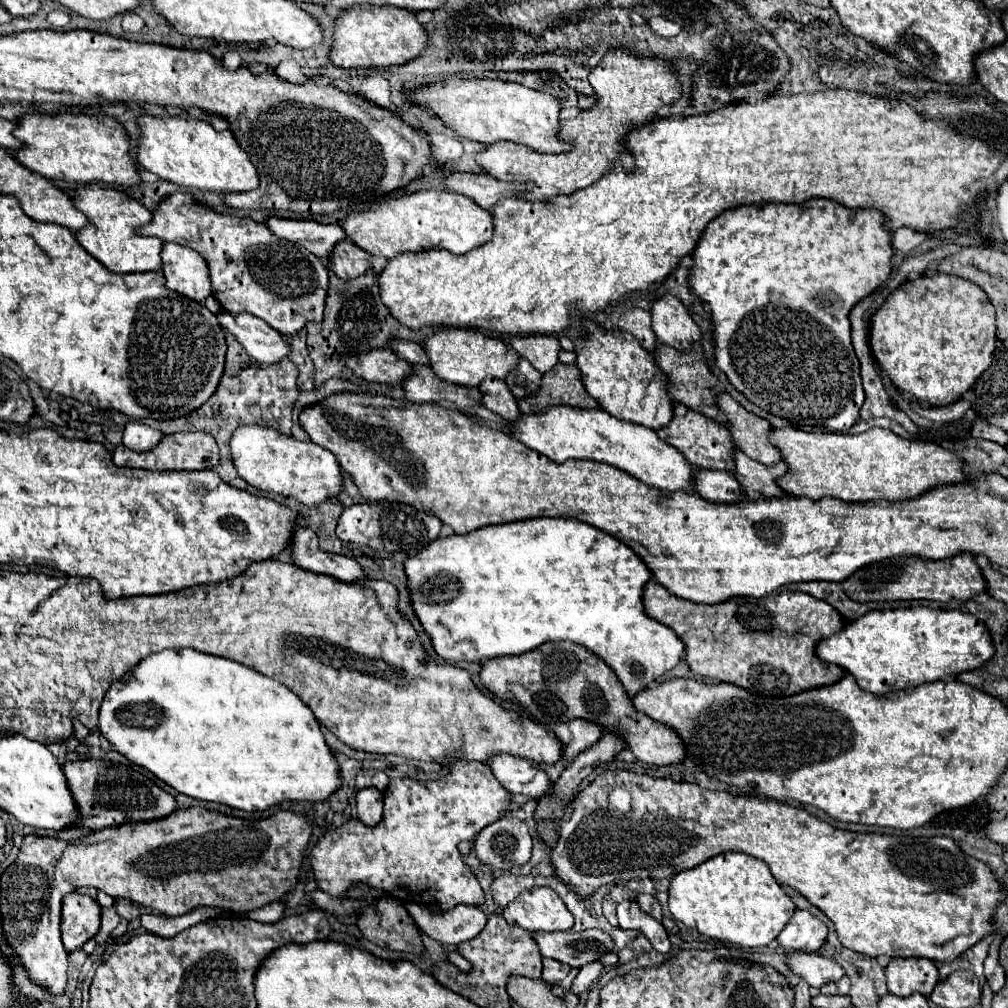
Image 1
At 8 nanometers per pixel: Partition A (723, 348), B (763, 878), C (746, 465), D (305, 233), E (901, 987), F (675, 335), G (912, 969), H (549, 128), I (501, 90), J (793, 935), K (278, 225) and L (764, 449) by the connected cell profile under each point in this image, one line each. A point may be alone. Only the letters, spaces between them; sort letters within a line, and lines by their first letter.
A
B
C
D K
E G
F
H I
J
L

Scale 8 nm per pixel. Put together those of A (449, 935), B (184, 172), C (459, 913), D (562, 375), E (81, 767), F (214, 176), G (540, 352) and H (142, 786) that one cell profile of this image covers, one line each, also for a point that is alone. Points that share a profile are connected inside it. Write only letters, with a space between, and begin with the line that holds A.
A C
B F
D
E H
G

